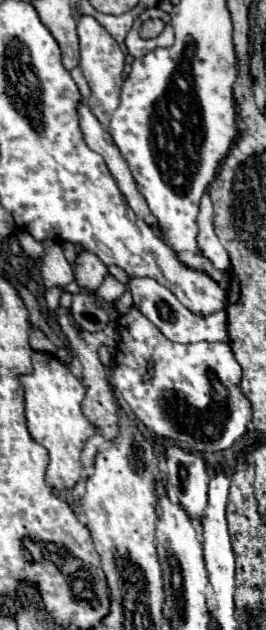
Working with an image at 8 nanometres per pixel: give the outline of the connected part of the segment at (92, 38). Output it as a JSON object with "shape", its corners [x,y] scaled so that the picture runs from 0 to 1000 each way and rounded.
{"shape":[[[305,25],[289,32],[289,54],[297,54],[297,105],[312,111],[312,121],[335,133],[342,156],[327,159],[342,178],[357,187],[402,200],[417,178],[447,168],[447,143],[455,143],[455,114],[462,114],[462,83],[447,79],[447,70],[425,63],[425,57],[342,25]]]}

